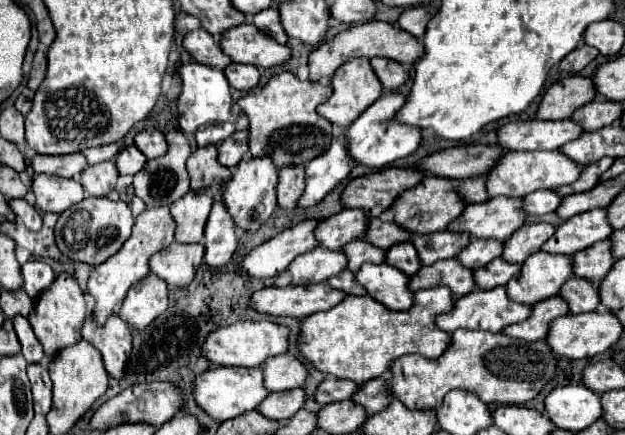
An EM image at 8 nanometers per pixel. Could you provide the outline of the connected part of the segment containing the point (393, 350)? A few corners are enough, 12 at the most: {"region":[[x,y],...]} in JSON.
{"region":[[448,286],[406,312],[370,296],[302,320],[300,352],[320,372],[364,384],[404,354],[452,344],[434,318]]}

